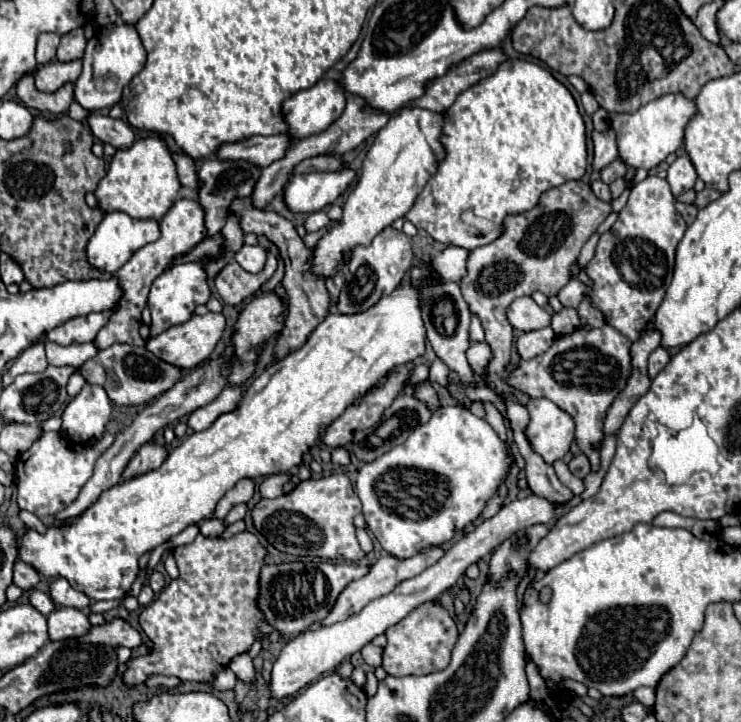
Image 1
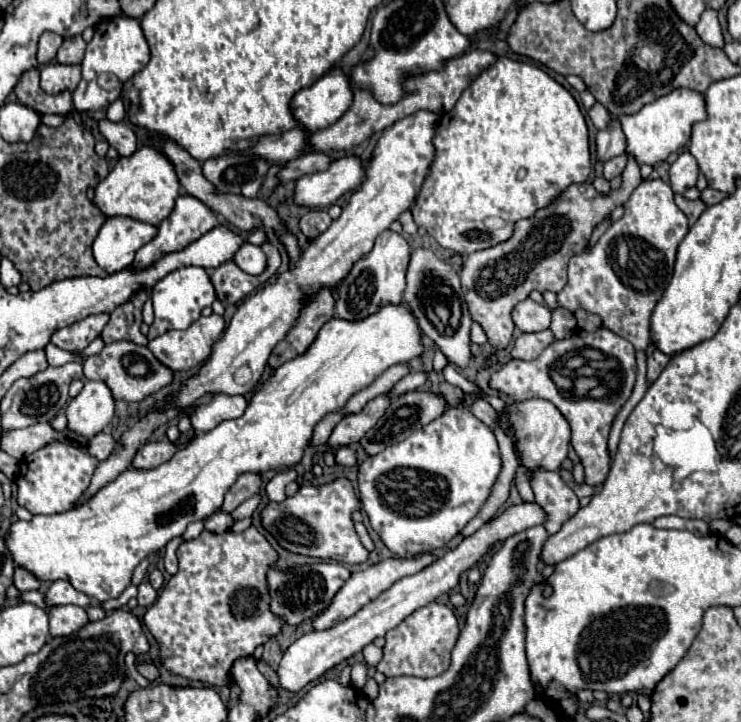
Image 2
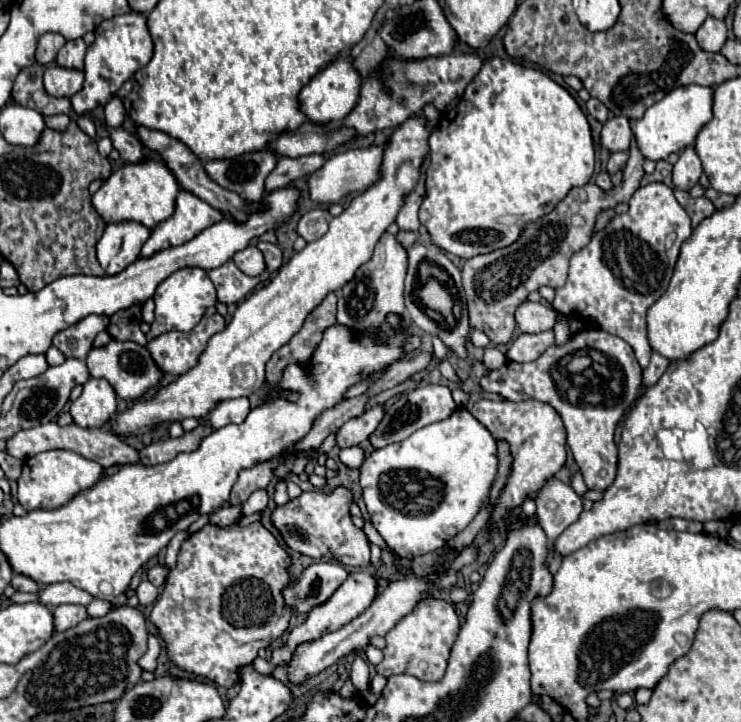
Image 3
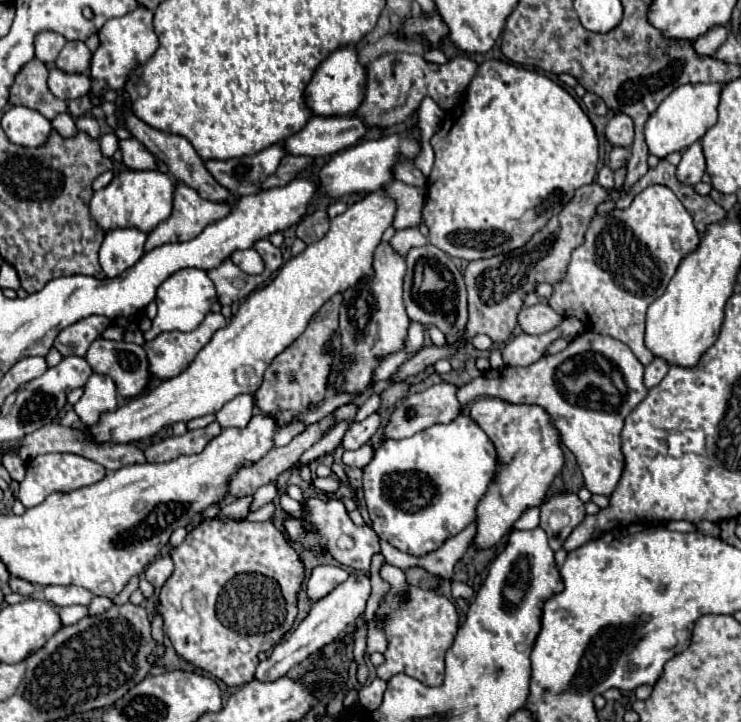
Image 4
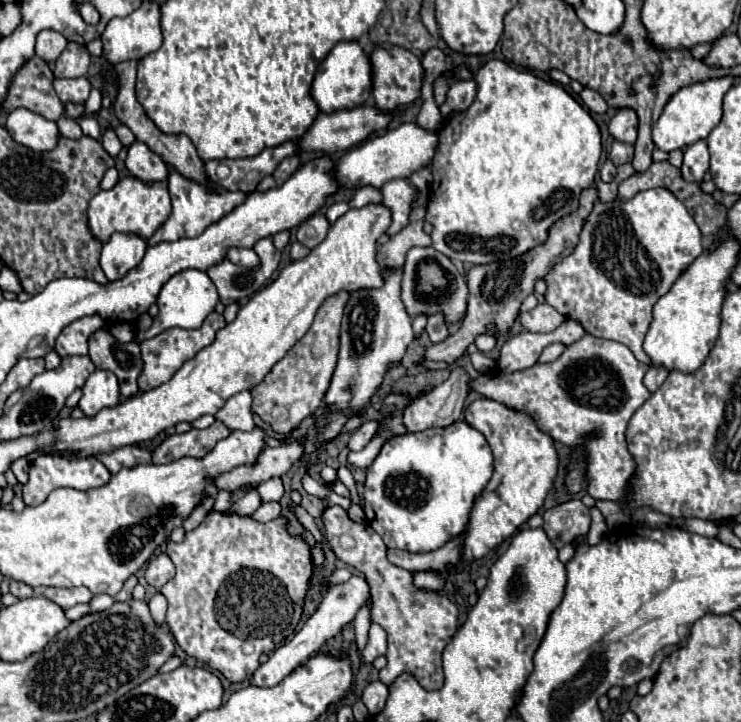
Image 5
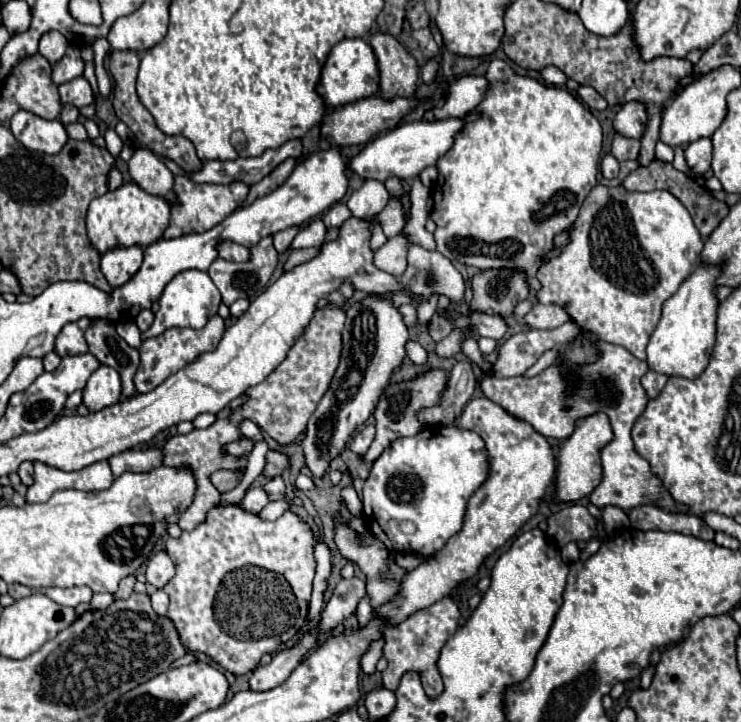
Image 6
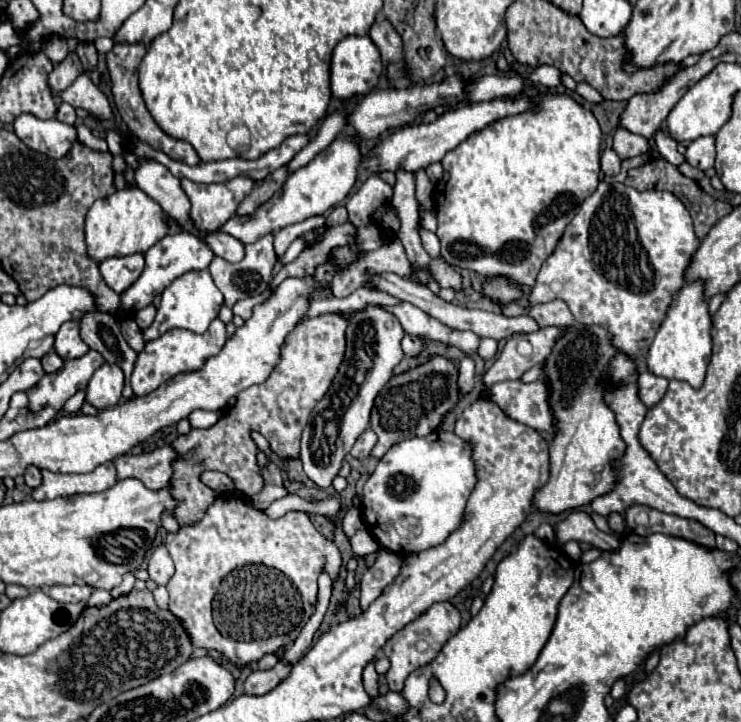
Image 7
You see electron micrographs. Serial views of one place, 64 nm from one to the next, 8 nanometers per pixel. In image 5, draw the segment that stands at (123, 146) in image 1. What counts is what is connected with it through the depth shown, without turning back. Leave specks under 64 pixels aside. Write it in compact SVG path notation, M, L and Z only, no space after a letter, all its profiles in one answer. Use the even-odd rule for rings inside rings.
M134 142L130 146L128 158L126 158L126 168L130 170L130 174L134 178L138 178L138 180L142 180L146 184L166 182L168 180L166 162L142 142Z

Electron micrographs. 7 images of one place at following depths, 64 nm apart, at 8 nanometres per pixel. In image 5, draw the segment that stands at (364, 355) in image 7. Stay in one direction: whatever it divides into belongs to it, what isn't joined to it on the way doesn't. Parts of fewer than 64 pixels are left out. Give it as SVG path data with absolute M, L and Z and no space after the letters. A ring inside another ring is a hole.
M382 270L382 274L386 278L386 286L382 286L382 290L352 292L346 304L340 330L338 366L324 396L324 404L328 406L328 410L314 420L318 450L326 448L330 440L336 440L344 430L344 424L352 416L360 416L366 412L370 398L382 386L390 366L402 360L408 344L414 340L412 318L408 316L400 300L402 270Z

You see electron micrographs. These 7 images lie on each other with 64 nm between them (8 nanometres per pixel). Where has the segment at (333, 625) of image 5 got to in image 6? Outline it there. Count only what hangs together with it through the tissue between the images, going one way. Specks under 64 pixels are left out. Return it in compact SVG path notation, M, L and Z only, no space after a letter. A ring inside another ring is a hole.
M358 578L340 580L340 584L334 588L332 598L326 602L326 608L318 622L318 630L336 628L342 620L346 620L356 610L364 594L366 594L364 580L358 580ZM310 630L296 648L288 648L288 650L282 650L278 652L272 662L268 666L258 666L248 684L250 684L250 690L256 690L256 692L264 692L264 690L272 690L276 688L278 684L282 684L290 674L292 670L298 666L298 662L302 660L302 656L316 644L316 632Z

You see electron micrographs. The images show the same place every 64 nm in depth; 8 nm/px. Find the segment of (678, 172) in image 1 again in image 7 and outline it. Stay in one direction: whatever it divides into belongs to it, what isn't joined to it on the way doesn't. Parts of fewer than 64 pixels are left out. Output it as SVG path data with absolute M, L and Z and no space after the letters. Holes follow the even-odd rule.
M700 136L696 138L694 142L690 142L688 150L686 150L686 162L700 168L700 170L706 170L706 168L712 168L714 166L714 158L716 158L716 146L714 146L716 138L714 136Z

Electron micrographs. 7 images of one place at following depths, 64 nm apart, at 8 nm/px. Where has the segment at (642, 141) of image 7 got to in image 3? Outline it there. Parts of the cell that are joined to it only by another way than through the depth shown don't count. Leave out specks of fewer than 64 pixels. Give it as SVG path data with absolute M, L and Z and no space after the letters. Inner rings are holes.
M612 152L610 160L608 160L608 172L614 174L614 172L622 170L624 164L626 164L626 160L628 160L628 152Z

